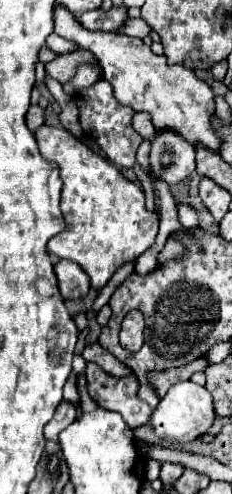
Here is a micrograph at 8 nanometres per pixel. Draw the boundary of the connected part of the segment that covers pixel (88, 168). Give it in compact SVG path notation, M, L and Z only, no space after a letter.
M41 125L35 131L35 139L39 153L59 165L63 179L61 211L67 229L49 239L47 249L59 259L77 263L89 275L91 287L101 291L121 265L137 261L141 253L157 243L157 213L145 209L145 193L139 185L125 179L113 163L93 153L69 131Z

